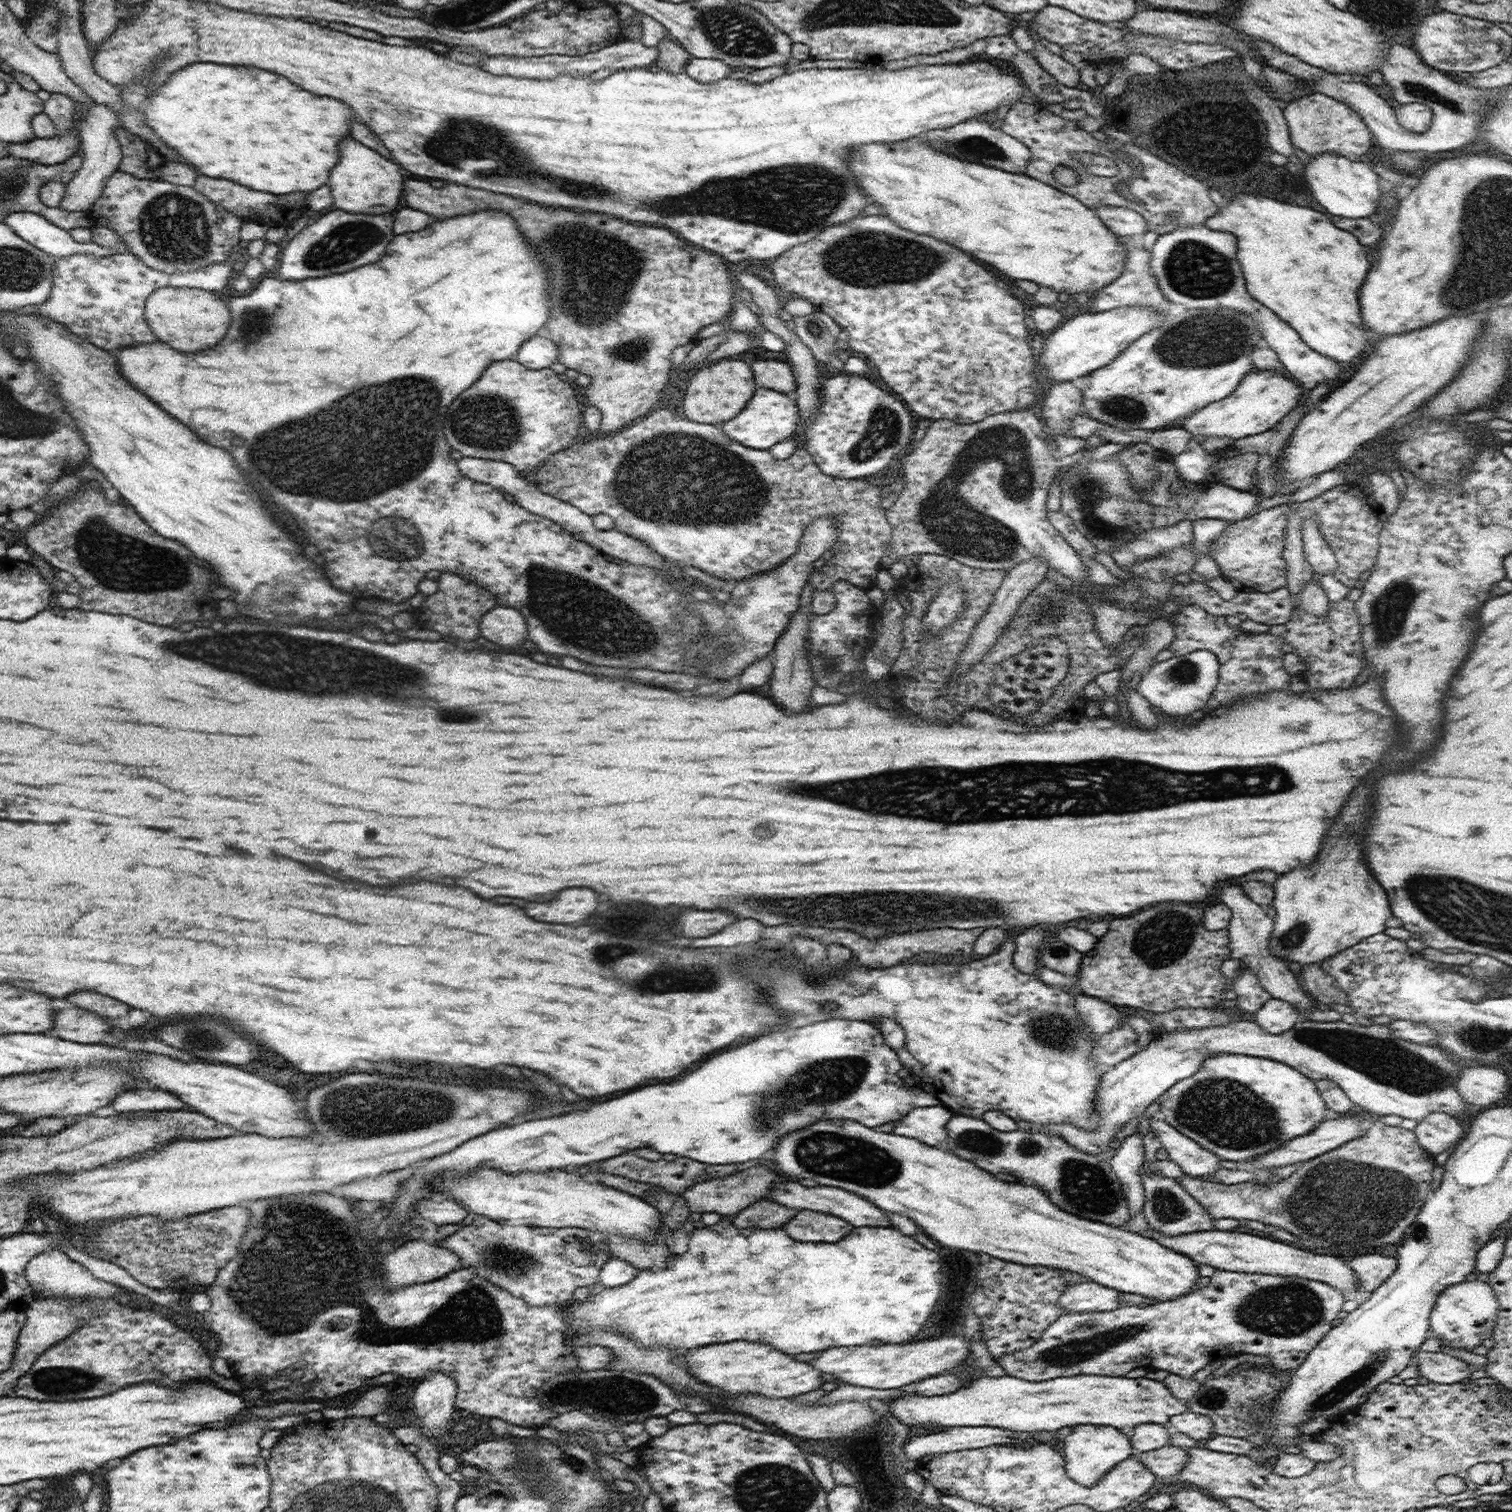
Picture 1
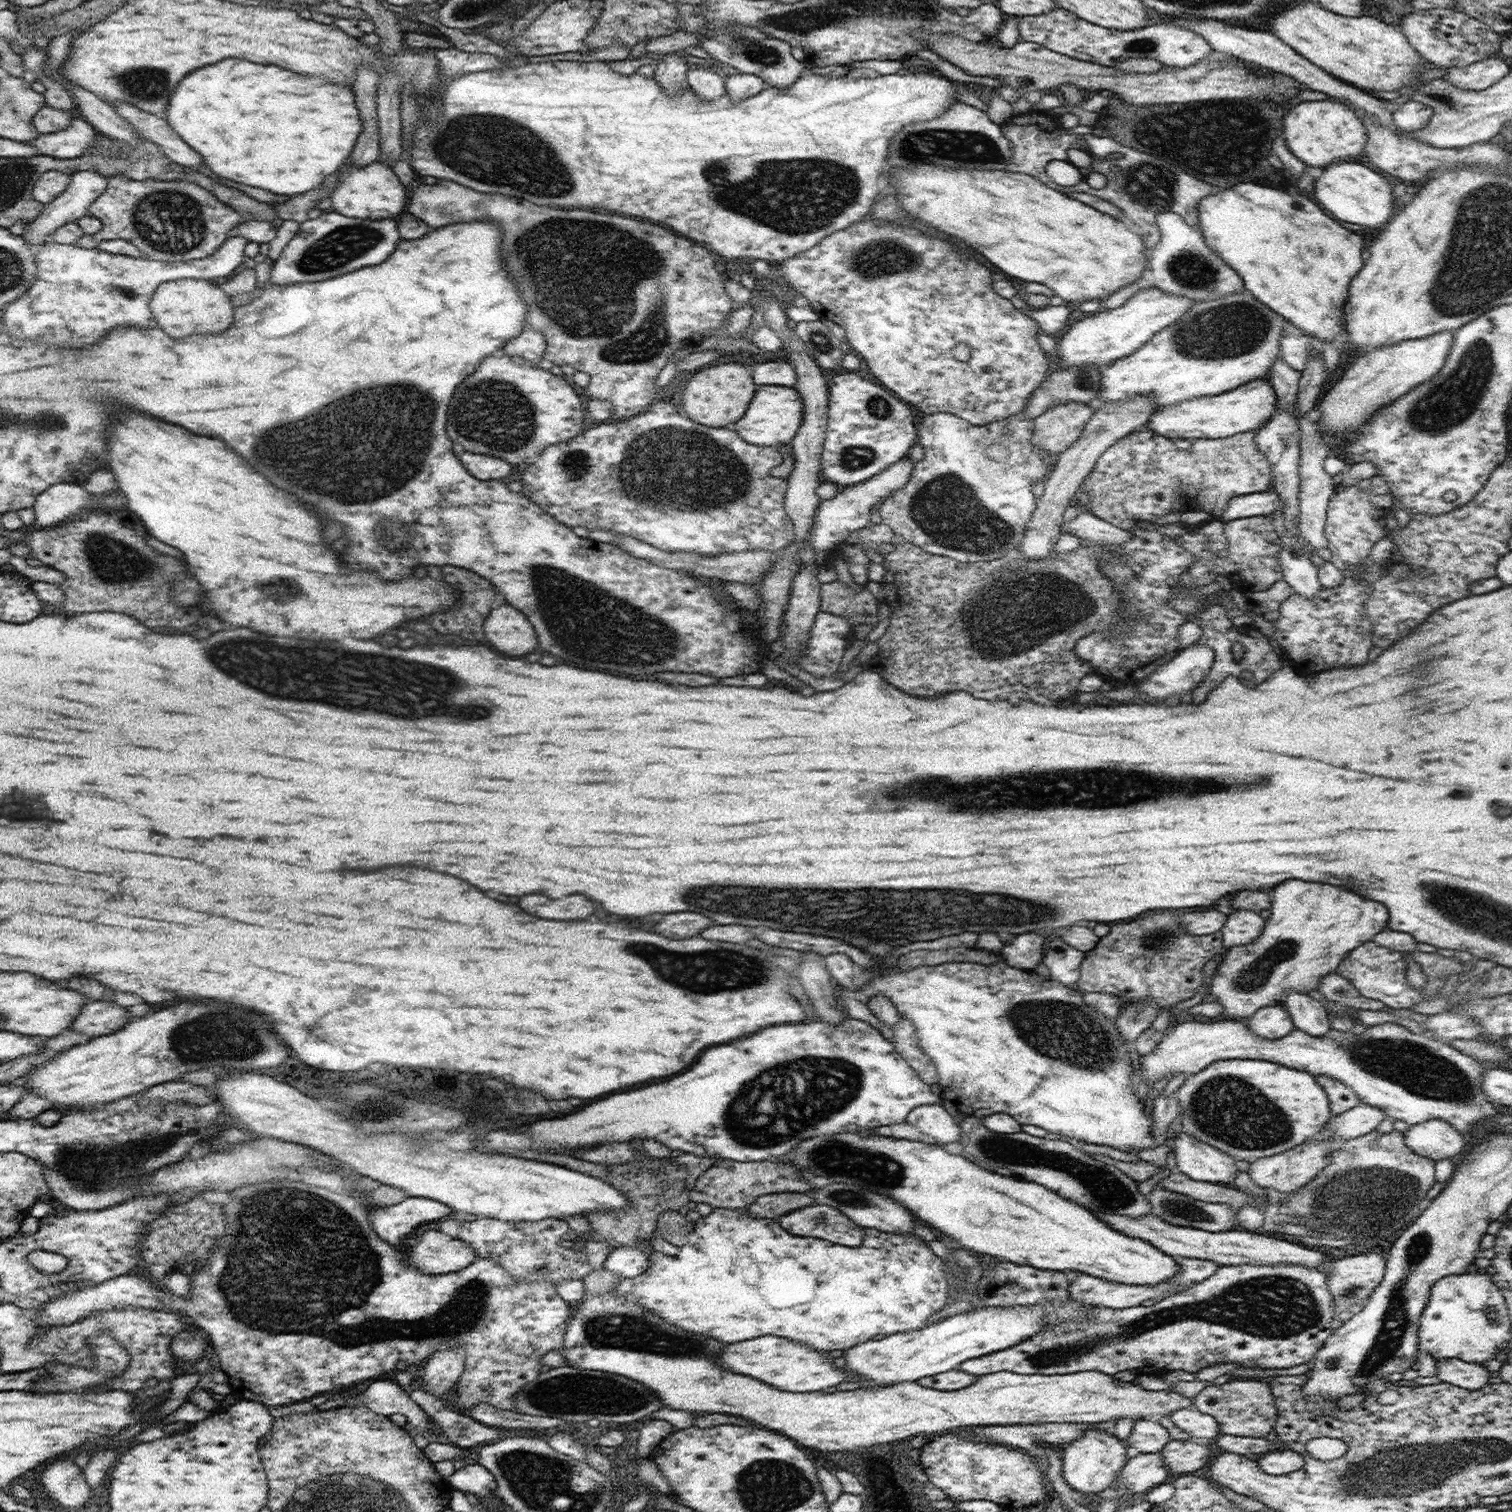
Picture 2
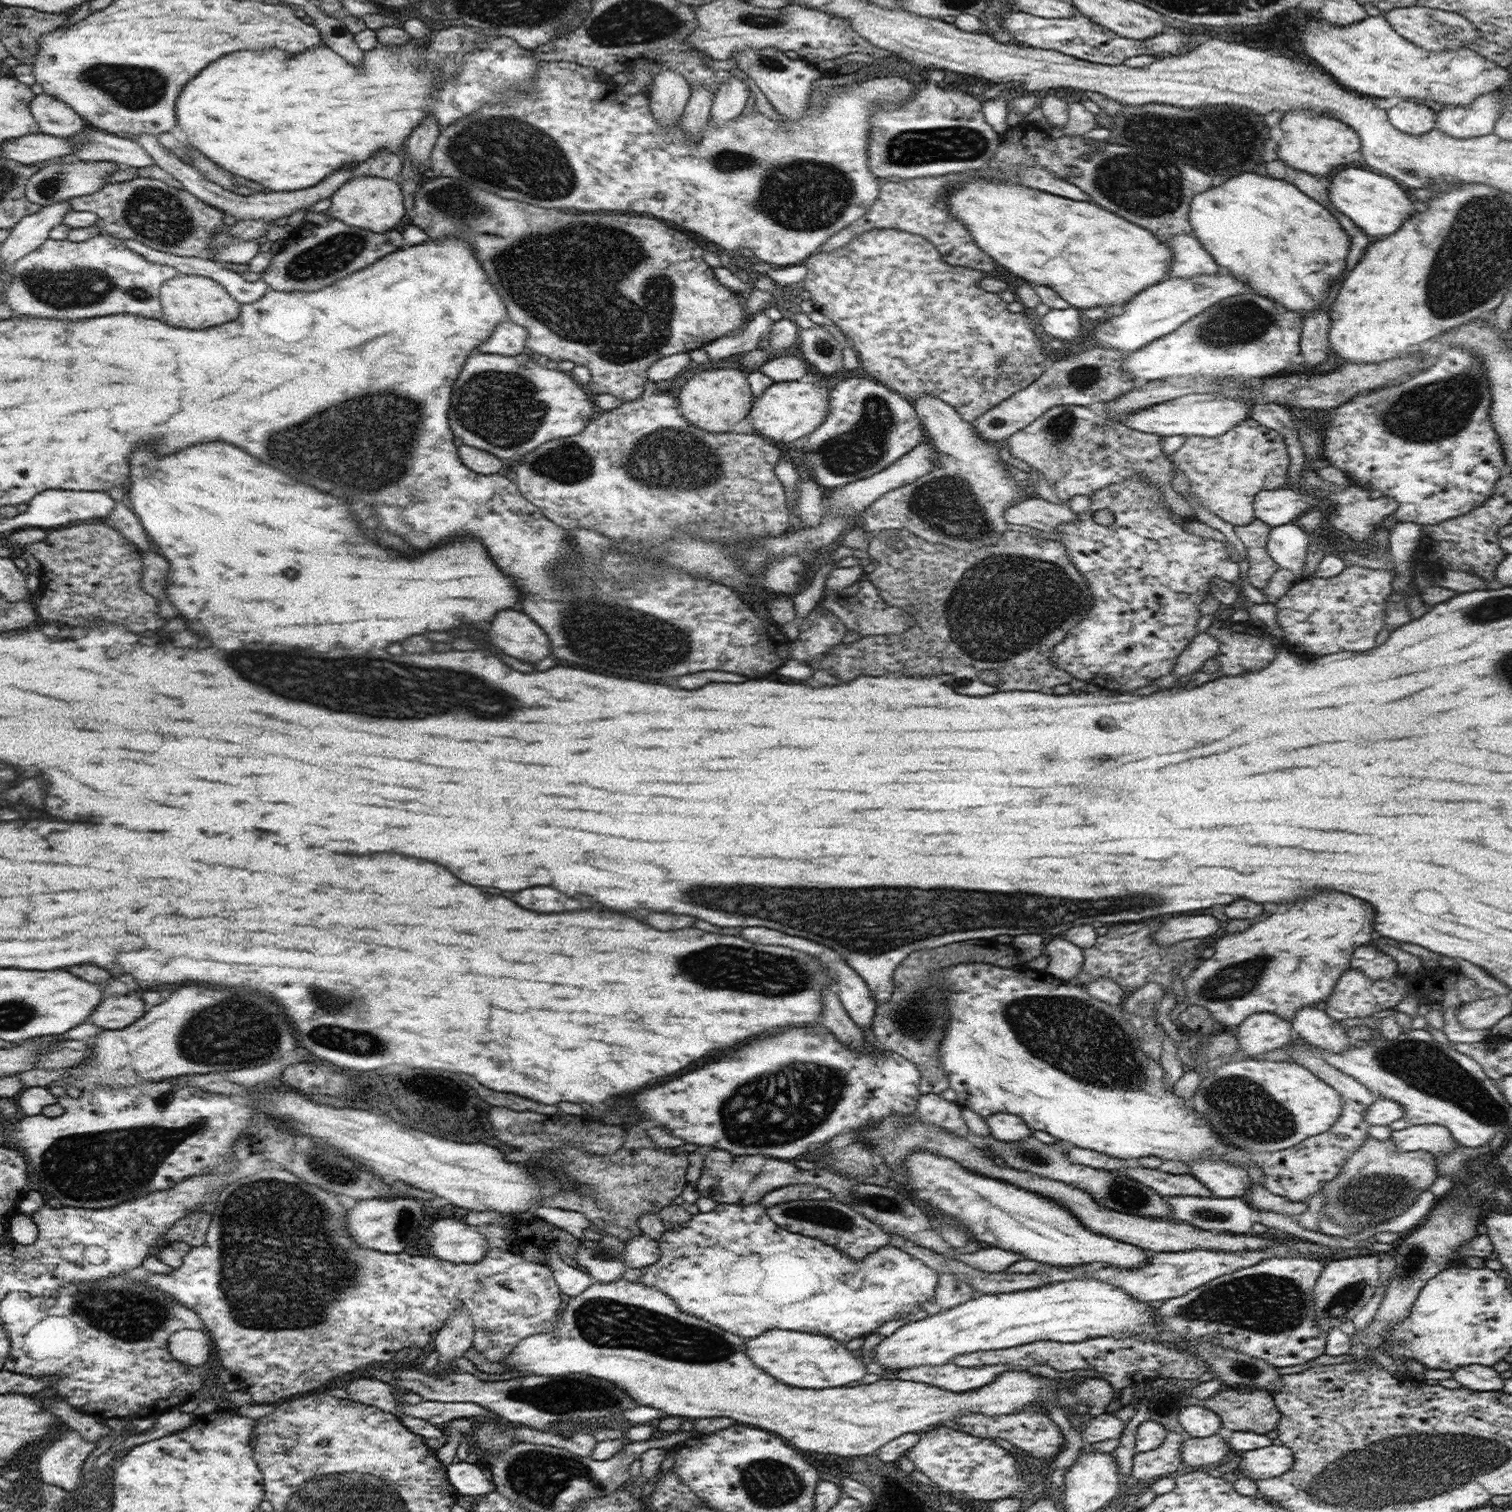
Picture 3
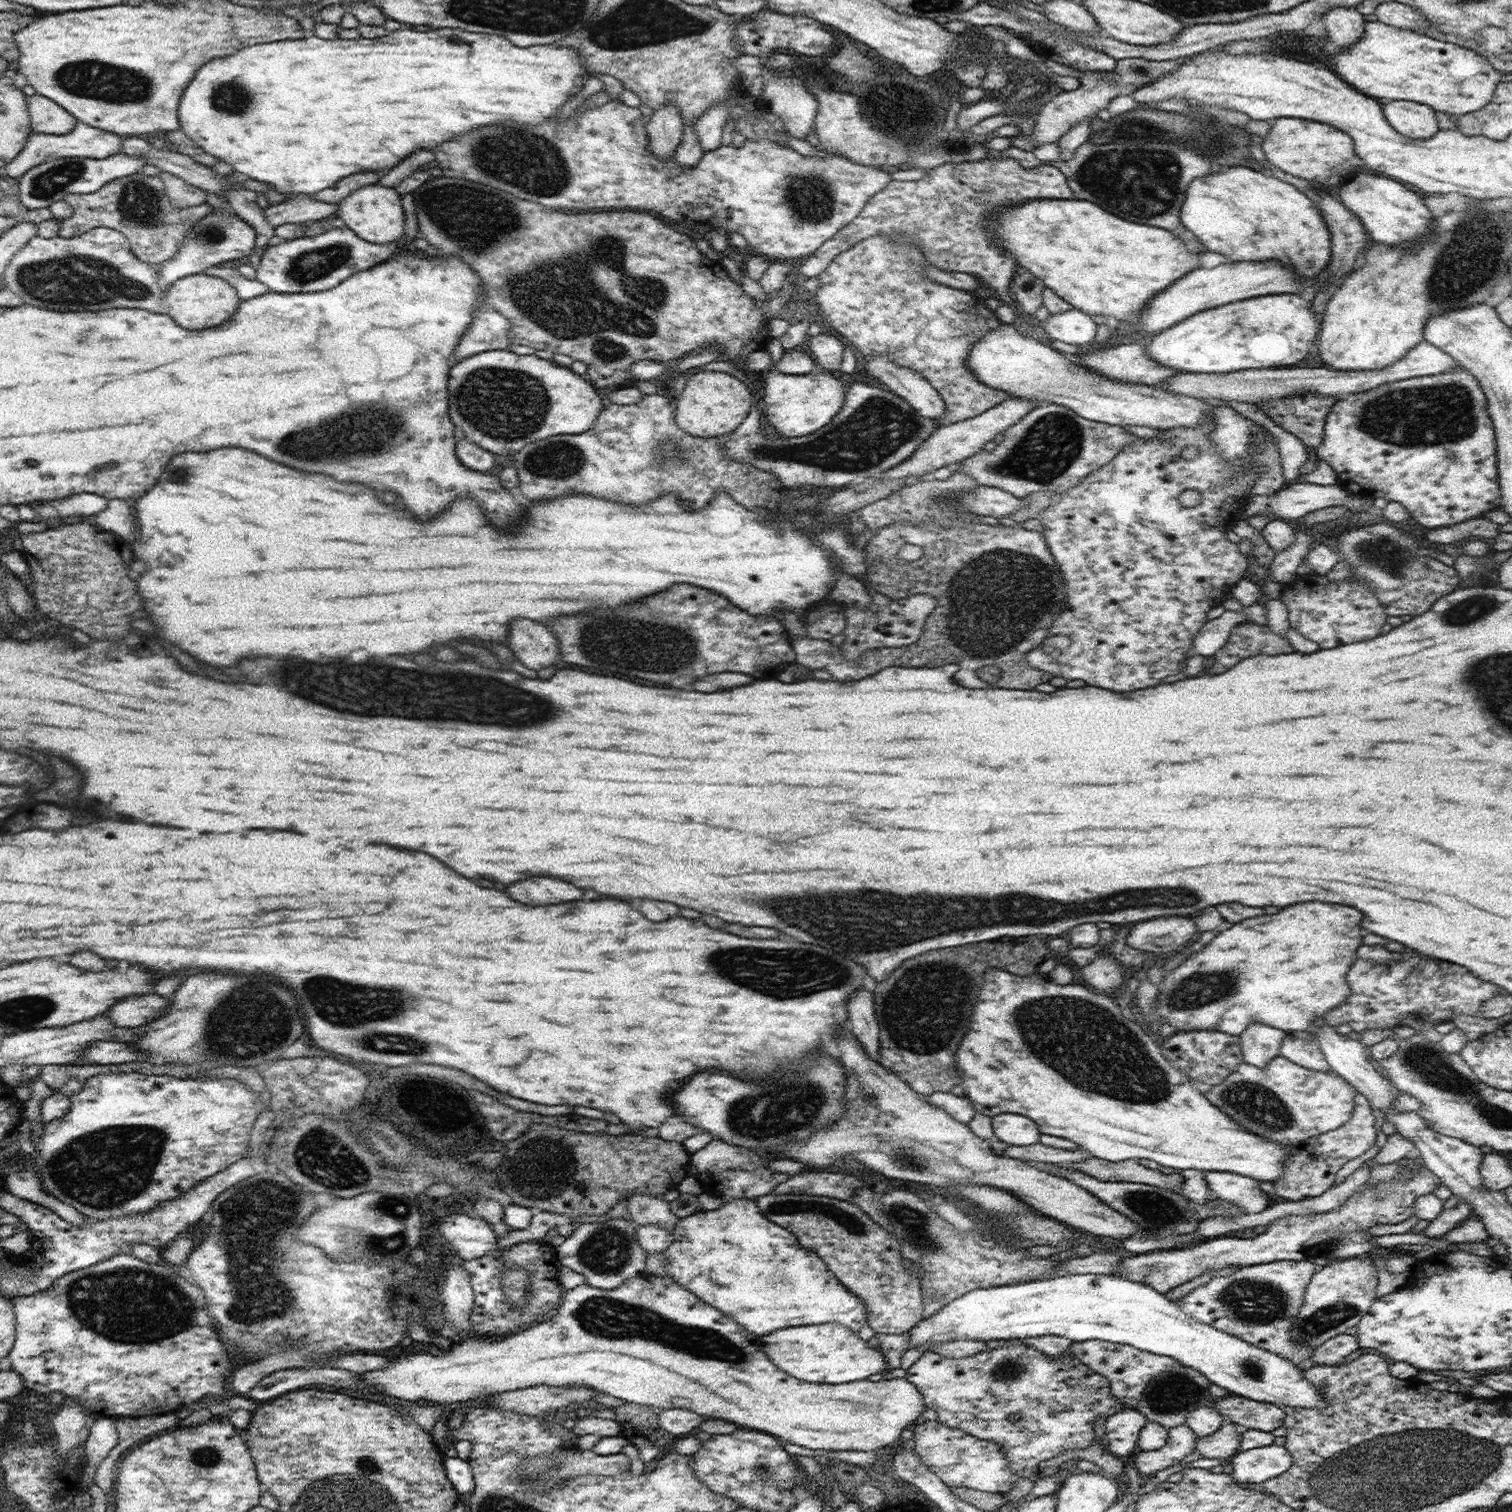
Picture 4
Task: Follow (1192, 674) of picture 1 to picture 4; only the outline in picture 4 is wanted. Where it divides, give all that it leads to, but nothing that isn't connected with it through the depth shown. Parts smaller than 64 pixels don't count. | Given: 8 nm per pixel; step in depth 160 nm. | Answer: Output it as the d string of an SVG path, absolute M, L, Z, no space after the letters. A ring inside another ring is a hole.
M1226 610L1216 619L1209 620L1196 634L1193 648L1204 657L1212 657L1229 640L1232 629L1247 620L1245 612Z

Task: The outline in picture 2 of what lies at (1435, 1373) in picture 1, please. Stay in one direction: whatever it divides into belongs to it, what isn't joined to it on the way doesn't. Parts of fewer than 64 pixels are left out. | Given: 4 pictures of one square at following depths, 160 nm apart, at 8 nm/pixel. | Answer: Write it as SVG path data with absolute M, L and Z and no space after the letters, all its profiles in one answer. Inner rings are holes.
M1460 1359L1437 1361L1436 1375L1441 1381L1478 1390L1490 1382L1490 1371L1481 1364L1464 1362Z

